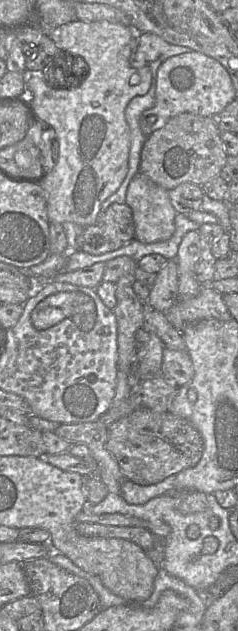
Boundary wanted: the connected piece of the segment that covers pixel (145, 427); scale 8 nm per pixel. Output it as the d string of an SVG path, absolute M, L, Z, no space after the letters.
M138 407L108 428L106 449L117 461L126 479L147 486L194 467L201 459L204 441L187 419L169 411L155 412Z

